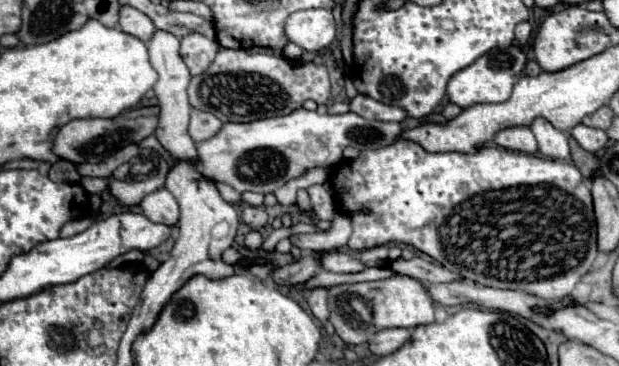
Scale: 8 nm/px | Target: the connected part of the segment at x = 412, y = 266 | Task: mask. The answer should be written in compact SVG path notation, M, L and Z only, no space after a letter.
M419 256L411 258L411 260L395 260L391 262L391 268L397 272L397 274L407 274L415 280L421 280L425 284L437 284L437 282L453 282L453 280L461 280L459 274L455 272L449 272L445 270L443 266L439 264L433 264L433 262L427 262Z

